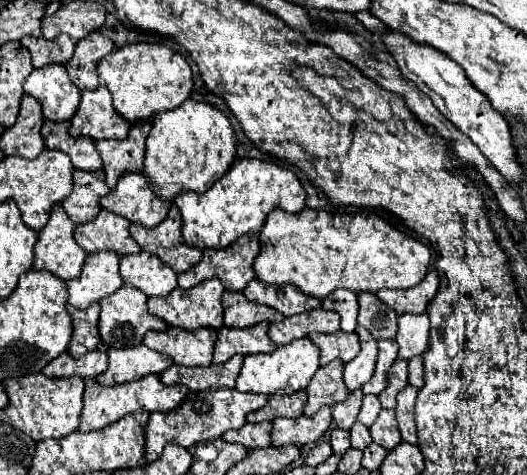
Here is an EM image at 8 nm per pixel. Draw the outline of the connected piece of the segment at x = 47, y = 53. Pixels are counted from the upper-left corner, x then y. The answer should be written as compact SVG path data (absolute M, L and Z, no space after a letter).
M26 35L22 39L22 45L30 51L34 67L44 67L48 63L66 63L74 53L74 41L68 35L58 35L58 39L52 41Z

